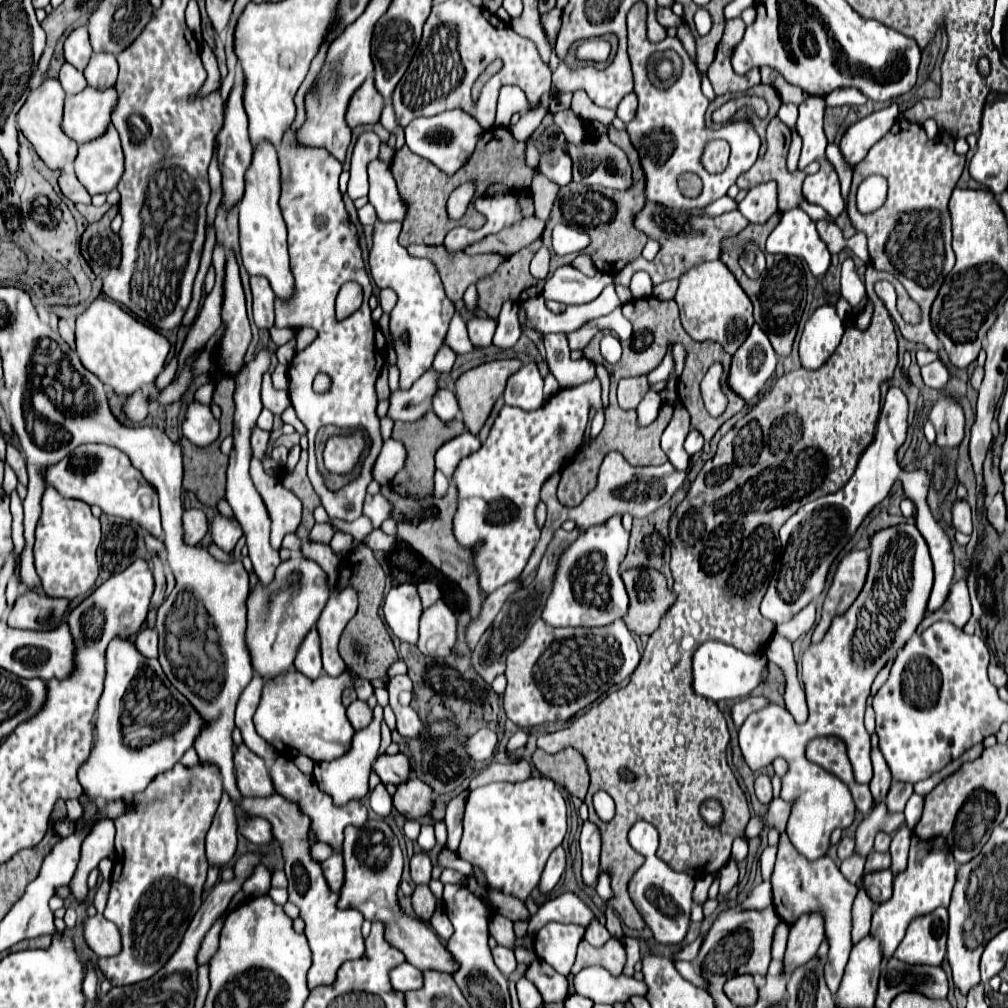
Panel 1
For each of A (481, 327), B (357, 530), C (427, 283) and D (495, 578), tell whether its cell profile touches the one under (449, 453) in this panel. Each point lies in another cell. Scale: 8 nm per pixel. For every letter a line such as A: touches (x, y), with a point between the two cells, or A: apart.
A: apart
B: apart
C: apart
D: touches (462, 459)

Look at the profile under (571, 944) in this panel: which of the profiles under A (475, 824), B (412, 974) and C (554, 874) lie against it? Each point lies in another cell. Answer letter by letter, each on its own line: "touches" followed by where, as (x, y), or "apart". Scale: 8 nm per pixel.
A: apart
B: apart
C: apart

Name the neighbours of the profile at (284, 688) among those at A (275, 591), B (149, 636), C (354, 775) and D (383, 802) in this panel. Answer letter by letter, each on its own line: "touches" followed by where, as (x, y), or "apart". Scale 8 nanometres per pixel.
A: touches (278, 674)
B: apart
C: touches (340, 754)
D: apart

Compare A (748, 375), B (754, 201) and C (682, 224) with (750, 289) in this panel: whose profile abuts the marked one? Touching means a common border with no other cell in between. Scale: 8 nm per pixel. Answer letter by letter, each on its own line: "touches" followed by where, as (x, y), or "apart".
A: touches (768, 339)
B: touches (766, 222)
C: touches (720, 246)

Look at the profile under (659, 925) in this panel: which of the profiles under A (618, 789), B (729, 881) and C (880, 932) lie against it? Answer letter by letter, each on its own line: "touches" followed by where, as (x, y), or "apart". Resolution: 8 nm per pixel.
A: touches (632, 900)
B: apart
C: apart

